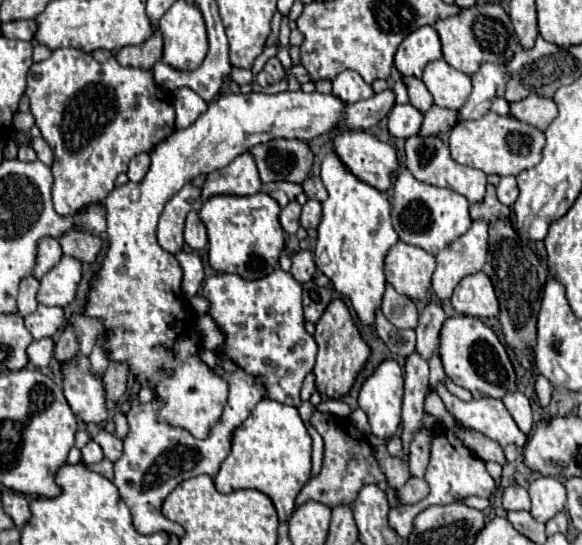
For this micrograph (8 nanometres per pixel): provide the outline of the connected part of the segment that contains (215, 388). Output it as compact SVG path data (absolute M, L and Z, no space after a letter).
M281 92L281 94L229 94L221 96L209 104L207 112L203 112L189 128L175 130L171 138L165 138L151 152L151 170L143 178L143 182L133 184L127 182L123 186L115 186L111 194L105 198L107 206L107 234L109 234L109 250L103 260L99 278L93 282L93 294L89 296L87 314L101 318L107 326L107 350L109 358L115 362L127 362L131 374L141 380L141 384L153 382L157 386L157 396L163 398L165 406L159 414L165 422L173 426L183 426L195 434L195 438L205 438L207 430L219 420L223 406L227 404L227 382L223 378L215 378L211 368L203 364L197 356L201 346L199 334L193 330L193 314L181 292L181 276L183 270L173 254L165 252L157 242L157 220L163 212L167 200L181 190L183 184L191 182L197 174L209 174L211 170L227 166L233 158L247 152L249 148L269 142L275 138L297 138L311 140L325 132L331 132L339 118L343 116L345 104L339 102L333 94L311 92Z

